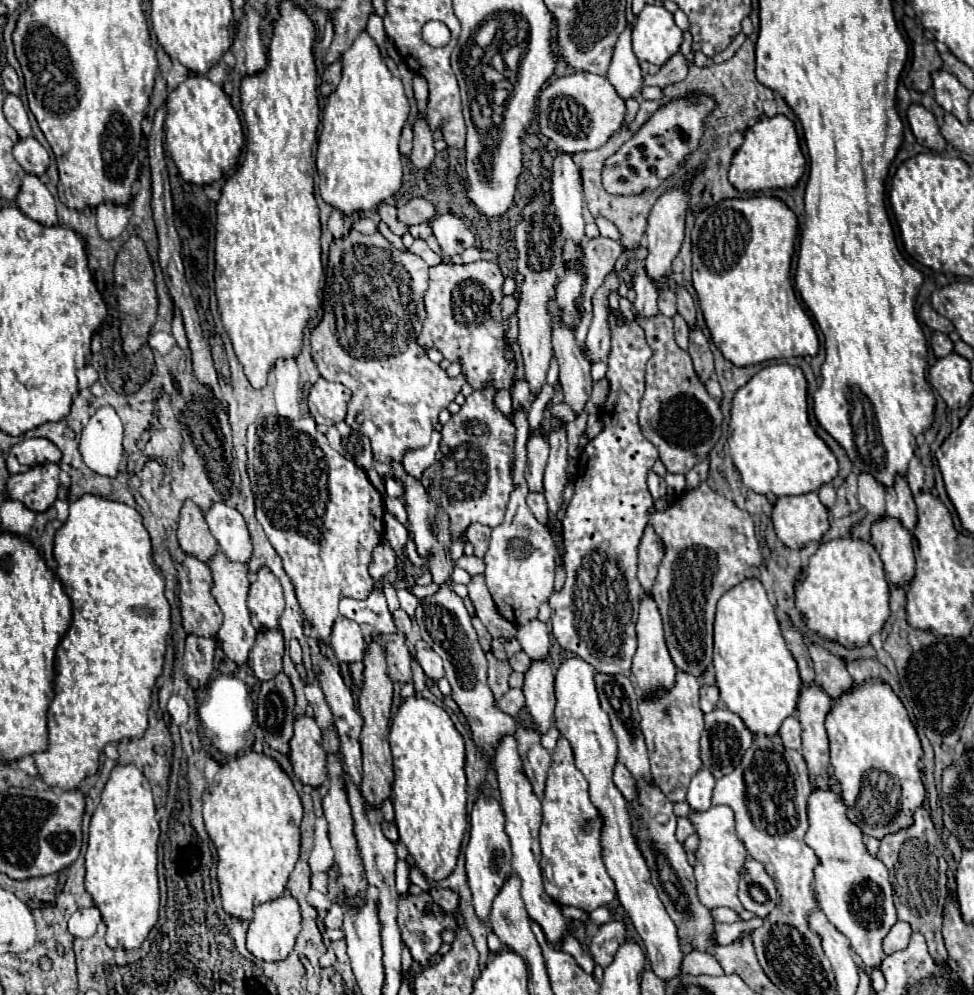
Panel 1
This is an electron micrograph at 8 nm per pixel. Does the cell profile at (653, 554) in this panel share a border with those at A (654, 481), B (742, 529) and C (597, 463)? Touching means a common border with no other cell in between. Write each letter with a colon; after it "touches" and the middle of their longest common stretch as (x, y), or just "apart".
A: apart
B: touches (661, 558)
C: touches (636, 560)

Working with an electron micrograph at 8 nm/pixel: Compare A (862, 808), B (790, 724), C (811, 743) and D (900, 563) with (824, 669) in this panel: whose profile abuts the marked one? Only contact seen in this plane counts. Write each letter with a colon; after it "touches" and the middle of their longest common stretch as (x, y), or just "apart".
A: touches (844, 691)
B: apart
C: touches (823, 689)
D: apart

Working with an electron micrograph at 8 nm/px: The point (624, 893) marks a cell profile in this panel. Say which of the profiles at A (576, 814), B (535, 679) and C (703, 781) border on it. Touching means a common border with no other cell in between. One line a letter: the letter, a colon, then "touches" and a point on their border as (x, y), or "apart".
A: touches (597, 811)
B: touches (554, 695)
C: apart

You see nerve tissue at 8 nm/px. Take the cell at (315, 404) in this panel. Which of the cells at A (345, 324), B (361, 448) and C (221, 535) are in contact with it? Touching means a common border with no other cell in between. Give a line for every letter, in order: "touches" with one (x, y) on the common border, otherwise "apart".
A: touches (350, 397)
B: touches (336, 423)
C: apart

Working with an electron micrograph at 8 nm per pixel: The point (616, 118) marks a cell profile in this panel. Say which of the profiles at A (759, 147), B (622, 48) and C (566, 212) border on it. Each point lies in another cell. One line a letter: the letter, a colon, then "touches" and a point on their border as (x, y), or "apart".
A: apart
B: touches (614, 87)
C: touches (565, 151)

